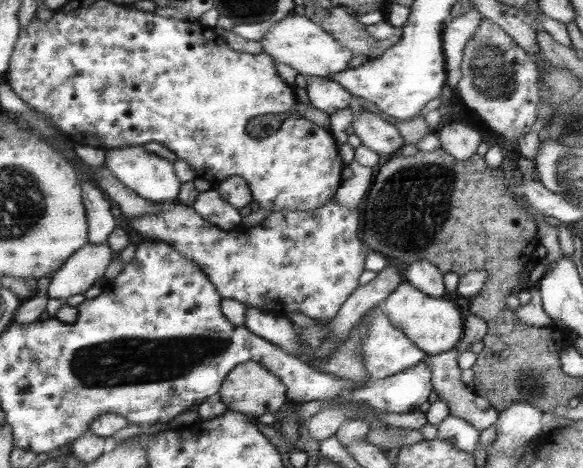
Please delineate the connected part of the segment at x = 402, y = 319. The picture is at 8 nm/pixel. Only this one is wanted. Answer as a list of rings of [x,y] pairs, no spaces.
[[[402,282],[397,291],[384,299],[381,311],[389,319],[394,328],[401,329],[402,333],[427,356],[434,356],[444,351],[454,349],[456,341],[462,333],[462,319],[458,309],[445,297],[434,299],[418,291],[413,284]]]

